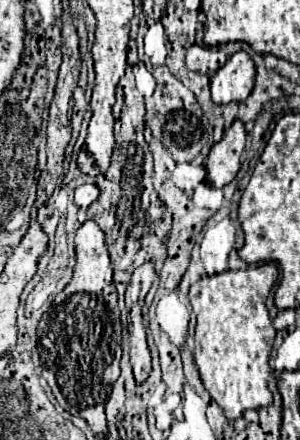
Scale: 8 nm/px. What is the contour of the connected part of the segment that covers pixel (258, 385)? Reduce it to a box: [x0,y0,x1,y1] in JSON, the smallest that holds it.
[189,262,279,420]

